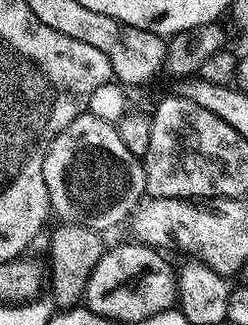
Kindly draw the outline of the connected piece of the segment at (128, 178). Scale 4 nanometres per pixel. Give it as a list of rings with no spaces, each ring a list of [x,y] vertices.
[[[83,112],[80,116],[76,116],[76,120],[72,120],[72,124],[68,124],[68,128],[64,128],[64,132],[60,132],[52,140],[52,144],[44,156],[44,184],[48,188],[48,200],[50,201],[51,211],[55,215],[58,213],[62,222],[75,222],[99,232],[107,232],[106,230],[112,229],[113,226],[120,225],[129,214],[131,217],[137,211],[139,202],[147,197],[145,165],[136,156],[132,156],[132,152],[128,152],[128,148],[124,148],[124,143],[120,140],[120,132],[115,123],[100,120],[100,116],[89,112]]]

